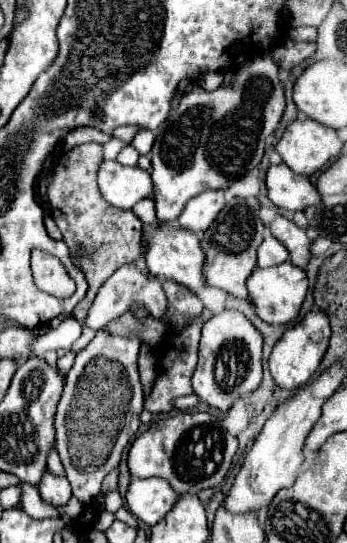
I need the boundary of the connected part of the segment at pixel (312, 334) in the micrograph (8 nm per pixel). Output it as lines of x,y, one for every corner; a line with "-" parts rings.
322,310
308,312
296,326
288,328
282,334
282,338
274,344
274,350
268,360
274,382
280,388
288,388
288,390
304,386
322,362
322,356
328,348
328,338
330,338
330,324
328,324
328,318

